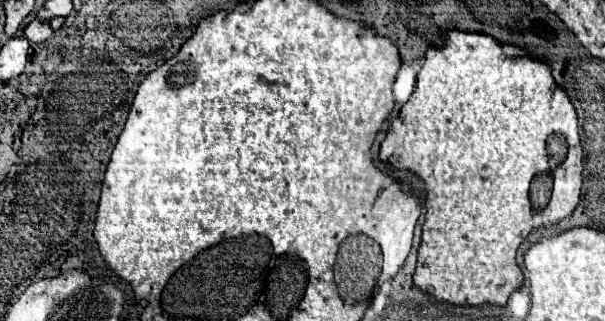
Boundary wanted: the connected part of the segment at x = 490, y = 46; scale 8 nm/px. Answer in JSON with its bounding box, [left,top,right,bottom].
[379,29,583,305]

